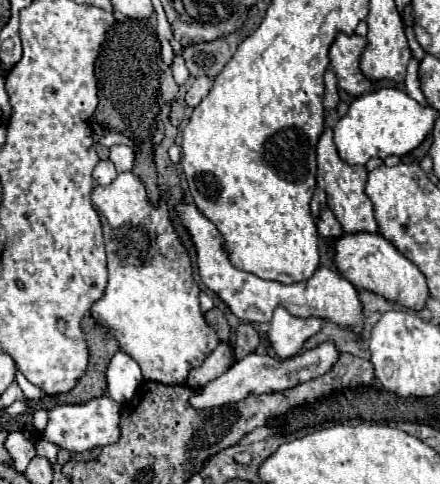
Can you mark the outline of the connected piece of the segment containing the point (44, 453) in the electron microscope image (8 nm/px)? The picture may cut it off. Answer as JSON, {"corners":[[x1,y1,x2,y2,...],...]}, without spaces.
{"corners":[[38,439,36,441,36,455,38,457,46,457,50,461,50,465,56,465,56,457,58,457,58,447,46,439]]}

